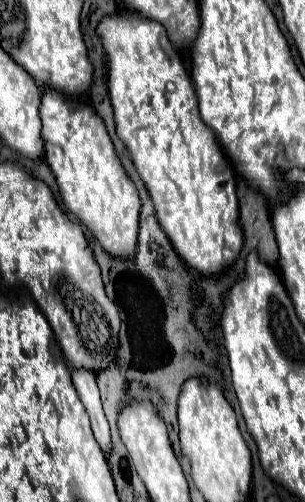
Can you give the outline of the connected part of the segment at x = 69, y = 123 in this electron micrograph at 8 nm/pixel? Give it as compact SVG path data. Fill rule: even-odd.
M54 89L44 91L40 117L42 139L46 145L44 157L56 177L64 207L70 209L94 233L106 253L112 257L134 259L140 197L136 185L130 181L120 159L116 157L102 119L92 107L88 113L72 107L70 101Z

